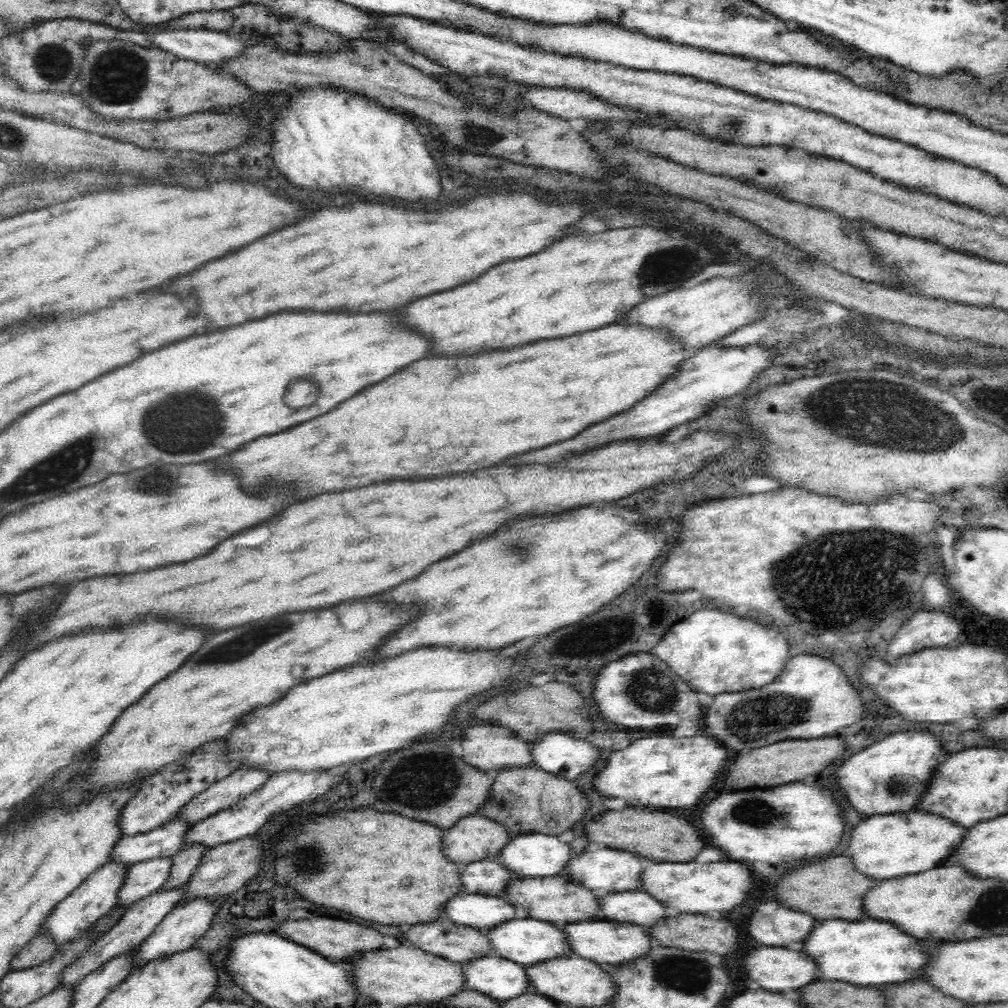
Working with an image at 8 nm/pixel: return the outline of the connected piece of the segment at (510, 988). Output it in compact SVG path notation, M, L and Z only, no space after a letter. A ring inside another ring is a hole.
M488 954L462 963L461 975L465 989L501 1002L530 992L524 968L524 965Z

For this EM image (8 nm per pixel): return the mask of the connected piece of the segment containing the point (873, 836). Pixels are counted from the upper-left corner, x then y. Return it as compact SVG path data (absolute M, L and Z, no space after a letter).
M914 810L894 814L872 815L864 818L854 826L848 836L848 856L852 859L854 870L866 874L874 880L888 880L889 878L903 877L918 872L926 872L936 868L946 856L950 856L960 844L966 828L950 824L948 820L934 816L934 814L916 813Z

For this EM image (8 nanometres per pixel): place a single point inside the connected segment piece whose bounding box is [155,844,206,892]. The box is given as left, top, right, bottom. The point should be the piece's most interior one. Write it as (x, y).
(183, 863)

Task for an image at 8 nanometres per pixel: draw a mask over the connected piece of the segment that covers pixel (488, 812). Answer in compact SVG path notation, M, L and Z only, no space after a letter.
M535 766L506 767L492 774L490 792L478 806L476 814L505 828L510 838L542 833L557 837L570 828L588 810L588 800L576 790L575 784L549 774Z

